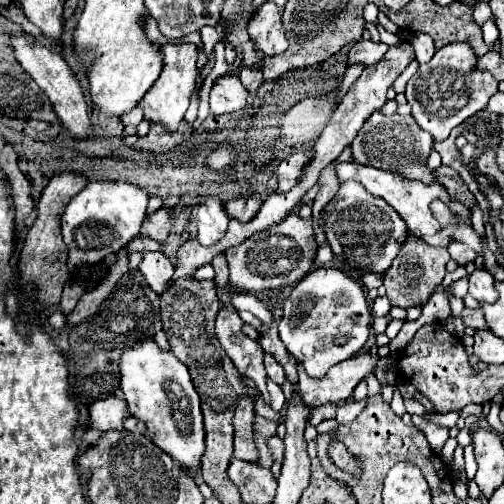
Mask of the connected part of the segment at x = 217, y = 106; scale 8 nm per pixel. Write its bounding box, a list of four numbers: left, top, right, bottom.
[208,74,248,112]

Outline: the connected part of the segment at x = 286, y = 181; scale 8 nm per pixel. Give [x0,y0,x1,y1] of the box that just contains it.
[276,152,310,192]

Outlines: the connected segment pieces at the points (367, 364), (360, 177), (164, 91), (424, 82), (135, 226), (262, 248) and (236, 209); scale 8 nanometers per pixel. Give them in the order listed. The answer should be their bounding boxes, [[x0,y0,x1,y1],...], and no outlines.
[[296,354,398,408],[334,162,482,254],[140,44,198,132],[406,42,498,142],[62,182,148,276],[226,214,318,294],[226,194,262,222]]

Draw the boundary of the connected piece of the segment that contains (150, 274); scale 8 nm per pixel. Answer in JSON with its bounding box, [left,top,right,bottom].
[138,252,174,294]

